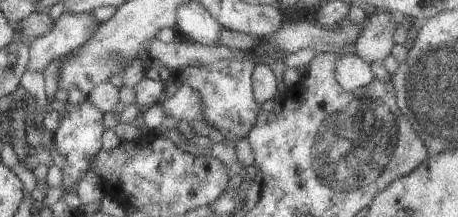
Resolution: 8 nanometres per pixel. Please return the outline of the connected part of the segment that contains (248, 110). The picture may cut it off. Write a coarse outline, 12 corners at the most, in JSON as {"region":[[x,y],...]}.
{"region":[[247,58],[188,65],[203,119],[234,147],[259,112]]}

